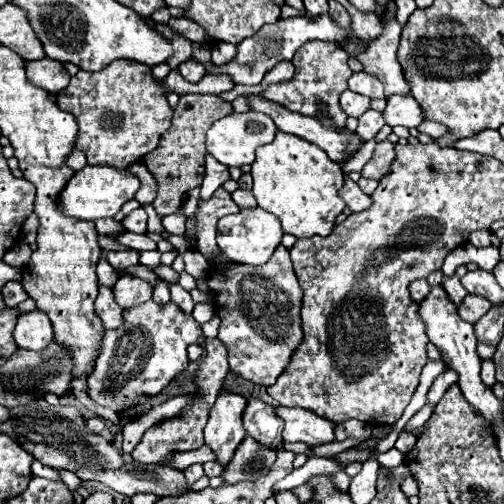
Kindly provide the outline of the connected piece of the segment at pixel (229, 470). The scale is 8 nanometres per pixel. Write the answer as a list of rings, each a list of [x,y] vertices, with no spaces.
[[[244,437],[228,467],[224,467],[222,481],[232,485],[240,481],[256,481],[268,473],[276,459],[276,451],[252,441],[252,437]]]

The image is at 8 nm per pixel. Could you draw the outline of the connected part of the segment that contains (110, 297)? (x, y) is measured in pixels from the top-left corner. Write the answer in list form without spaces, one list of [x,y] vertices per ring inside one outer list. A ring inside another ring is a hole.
[[[100,287],[98,299],[96,299],[96,313],[102,319],[106,329],[116,329],[124,323],[122,307],[114,301],[114,293],[108,287]]]

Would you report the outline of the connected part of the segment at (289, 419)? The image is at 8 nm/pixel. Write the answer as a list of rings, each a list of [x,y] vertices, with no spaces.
[[[278,407],[276,415],[280,415],[286,423],[284,427],[284,441],[302,441],[308,445],[324,445],[336,441],[334,437],[334,423],[314,415],[308,409],[300,407]]]

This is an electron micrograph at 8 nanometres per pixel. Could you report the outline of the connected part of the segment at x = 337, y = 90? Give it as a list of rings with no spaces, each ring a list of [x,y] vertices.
[[[308,41],[296,51],[292,63],[296,67],[294,77],[290,81],[268,85],[260,93],[260,97],[268,99],[272,103],[278,103],[278,105],[282,105],[290,111],[296,111],[300,115],[306,115],[306,117],[318,117],[318,111],[320,111],[320,105],[322,105],[324,115],[332,119],[332,125],[336,129],[342,129],[346,125],[346,115],[340,109],[338,97],[340,97],[342,91],[348,89],[348,79],[352,75],[350,67],[348,67],[348,53],[338,43]]]

